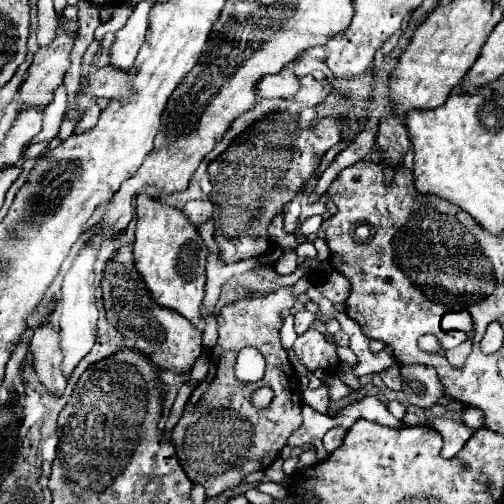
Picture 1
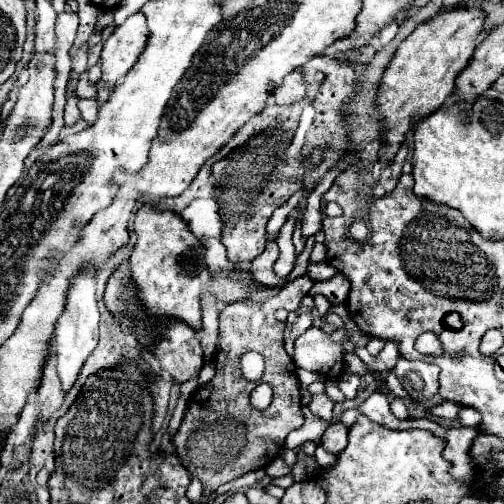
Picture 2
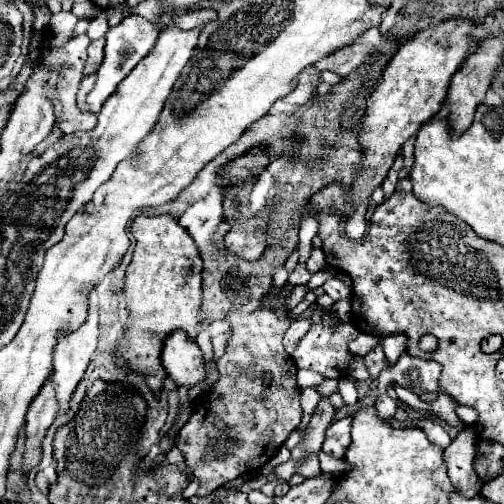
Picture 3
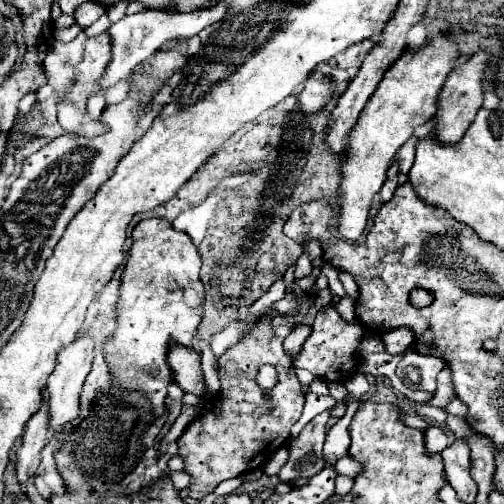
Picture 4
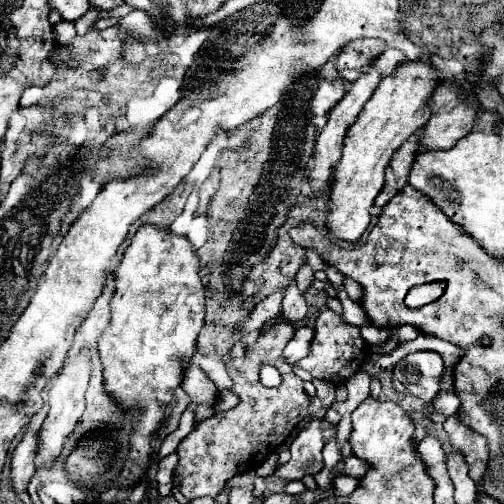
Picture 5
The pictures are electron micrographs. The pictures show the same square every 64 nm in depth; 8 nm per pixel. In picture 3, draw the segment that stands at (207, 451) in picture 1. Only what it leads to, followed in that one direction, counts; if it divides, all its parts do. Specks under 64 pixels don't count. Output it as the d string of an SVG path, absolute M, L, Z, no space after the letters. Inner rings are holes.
M294 286L294 288L290 290L290 294L284 298L284 306L286 306L286 308L296 308L296 304L306 296L306 292L308 292L306 286ZM242 306L226 314L230 324L230 340L224 356L218 360L218 382L192 400L192 416L180 428L176 446L184 454L190 472L200 480L198 496L208 496L222 484L246 476L276 456L292 430L302 420L300 388L296 382L296 366L284 350L282 338L290 318L276 318L272 308L258 306L246 312ZM256 360L256 370L252 362ZM264 374L270 374L270 386L264 386Z

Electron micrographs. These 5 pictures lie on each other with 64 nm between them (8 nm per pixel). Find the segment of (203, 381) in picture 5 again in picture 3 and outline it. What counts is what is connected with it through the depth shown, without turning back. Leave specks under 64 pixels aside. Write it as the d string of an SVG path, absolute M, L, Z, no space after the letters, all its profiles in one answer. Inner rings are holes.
M174 330L162 344L162 366L176 386L194 386L204 380L204 358L196 340L190 340L184 330Z

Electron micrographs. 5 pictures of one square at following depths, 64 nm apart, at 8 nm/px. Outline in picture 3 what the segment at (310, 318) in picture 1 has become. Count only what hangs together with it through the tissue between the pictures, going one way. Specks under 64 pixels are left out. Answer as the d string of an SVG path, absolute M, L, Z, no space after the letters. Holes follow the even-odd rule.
M298 318L298 320L294 320L294 322L290 324L290 328L288 328L286 336L284 336L284 348L286 348L288 354L294 352L296 342L298 342L306 332L308 332L310 326L312 326L312 322L310 322L308 318Z

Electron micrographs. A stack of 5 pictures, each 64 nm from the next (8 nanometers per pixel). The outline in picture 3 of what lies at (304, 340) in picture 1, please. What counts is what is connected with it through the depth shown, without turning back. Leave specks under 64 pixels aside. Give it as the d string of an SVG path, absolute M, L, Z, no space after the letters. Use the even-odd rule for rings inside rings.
M328 314L328 328L324 324L314 324L306 336L298 342L292 358L298 368L310 368L326 378L342 378L352 354L348 352L348 342L360 334L356 324L342 324L336 316ZM330 326L336 326L332 332Z

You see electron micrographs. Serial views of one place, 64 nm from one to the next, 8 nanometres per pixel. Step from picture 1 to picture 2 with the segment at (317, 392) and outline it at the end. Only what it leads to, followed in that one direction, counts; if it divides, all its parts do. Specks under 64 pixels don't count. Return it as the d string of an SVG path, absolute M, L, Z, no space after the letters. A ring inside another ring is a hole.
M322 392L322 394L312 394L312 400L310 400L310 404L308 404L308 408L316 414L316 416L320 416L320 418L324 418L324 420L332 420L332 400L326 396L326 392Z

